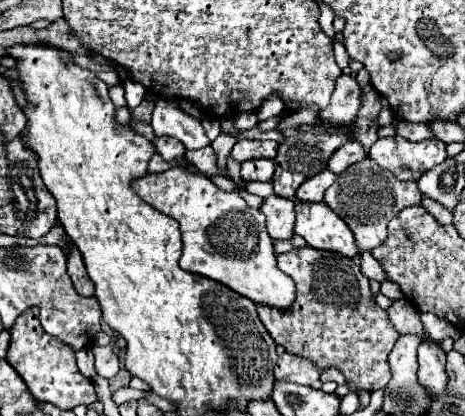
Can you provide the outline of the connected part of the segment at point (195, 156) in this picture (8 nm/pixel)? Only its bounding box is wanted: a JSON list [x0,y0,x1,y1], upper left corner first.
[184,146,228,176]

